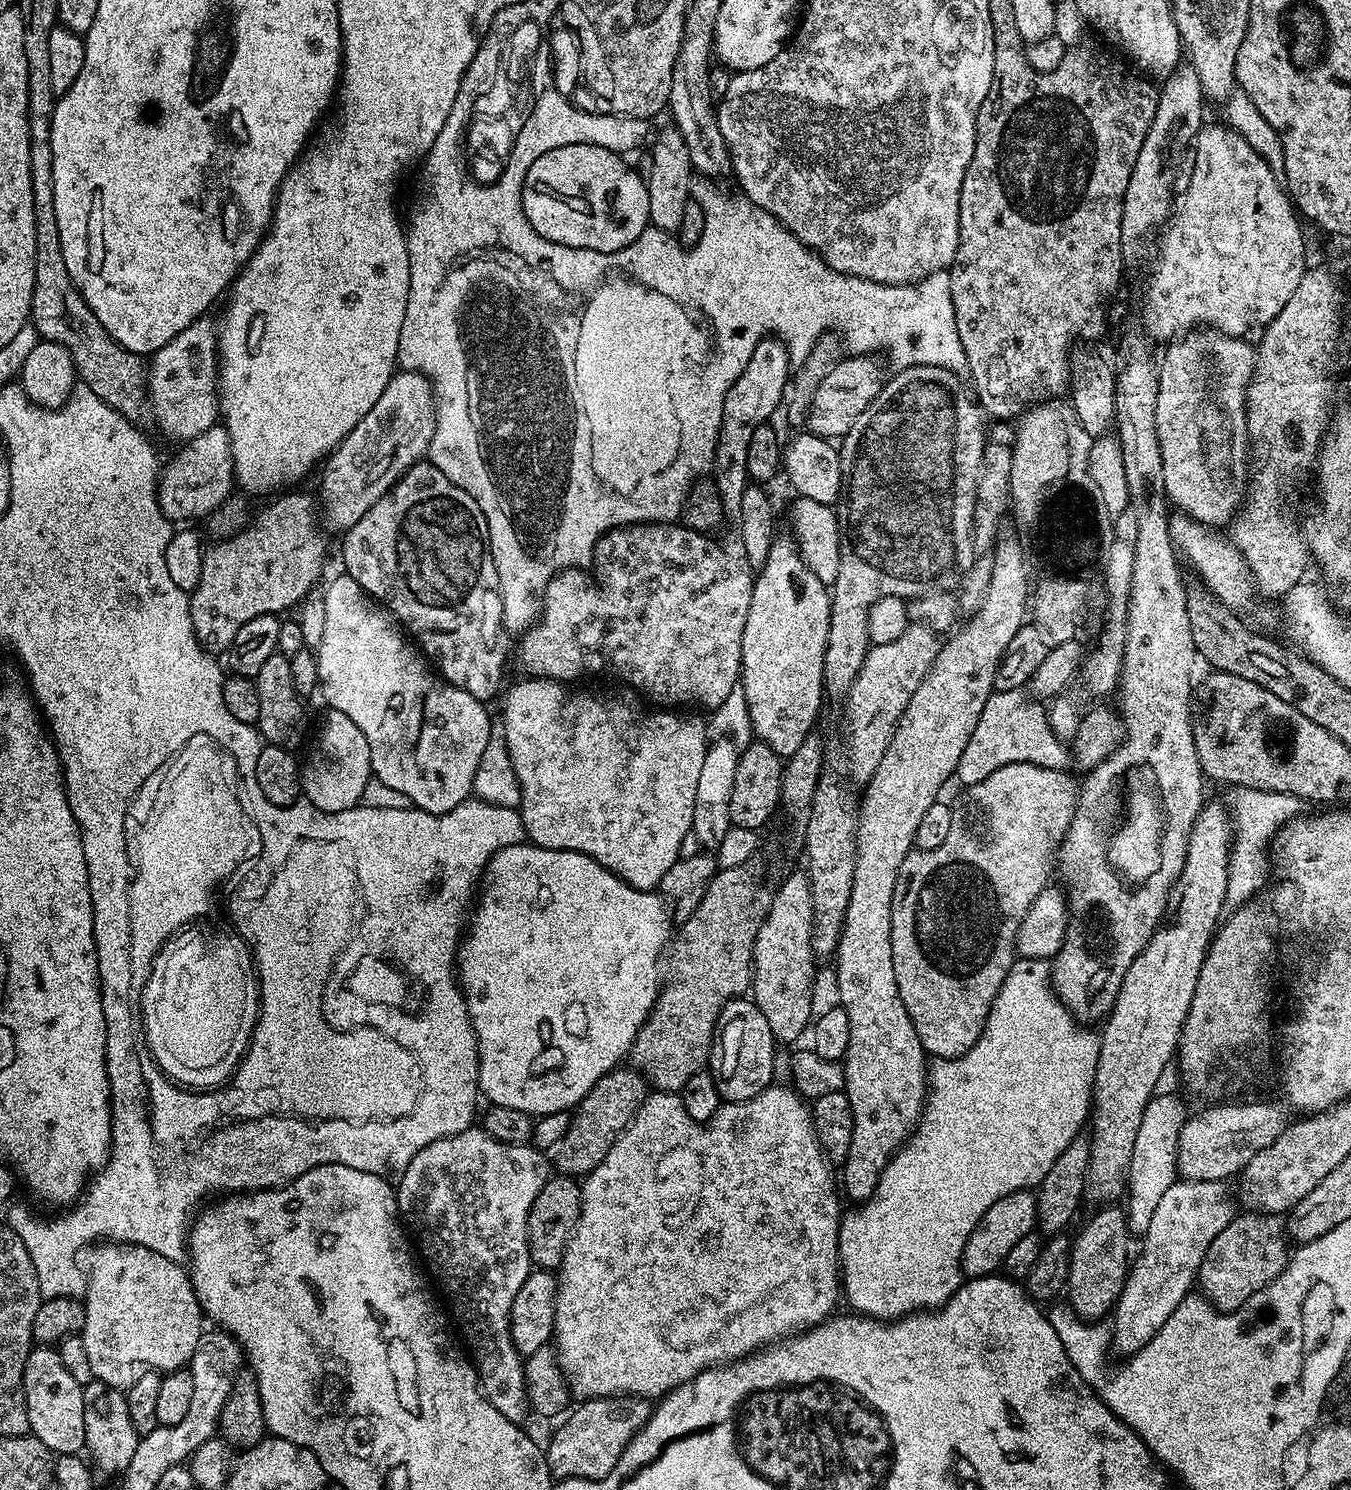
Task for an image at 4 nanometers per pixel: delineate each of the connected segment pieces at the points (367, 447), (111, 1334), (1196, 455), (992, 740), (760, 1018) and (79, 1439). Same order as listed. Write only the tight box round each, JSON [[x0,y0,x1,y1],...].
[[318,371,436,534],[80,1242,204,1392],[1158,330,1256,526],[956,689,1070,787],[707,998,777,1104],[24,1346,86,1456]]

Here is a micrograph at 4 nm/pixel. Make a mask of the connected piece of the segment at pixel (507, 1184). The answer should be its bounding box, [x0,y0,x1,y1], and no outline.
[395,1126,550,1425]

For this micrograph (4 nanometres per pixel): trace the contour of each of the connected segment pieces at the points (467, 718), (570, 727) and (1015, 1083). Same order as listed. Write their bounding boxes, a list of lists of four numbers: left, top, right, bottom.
[[314,574,494,814],[502,678,710,892],[838,958,1100,1320]]

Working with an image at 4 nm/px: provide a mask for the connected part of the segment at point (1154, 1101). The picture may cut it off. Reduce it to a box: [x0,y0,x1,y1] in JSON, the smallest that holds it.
[1126,1094,1190,1234]

